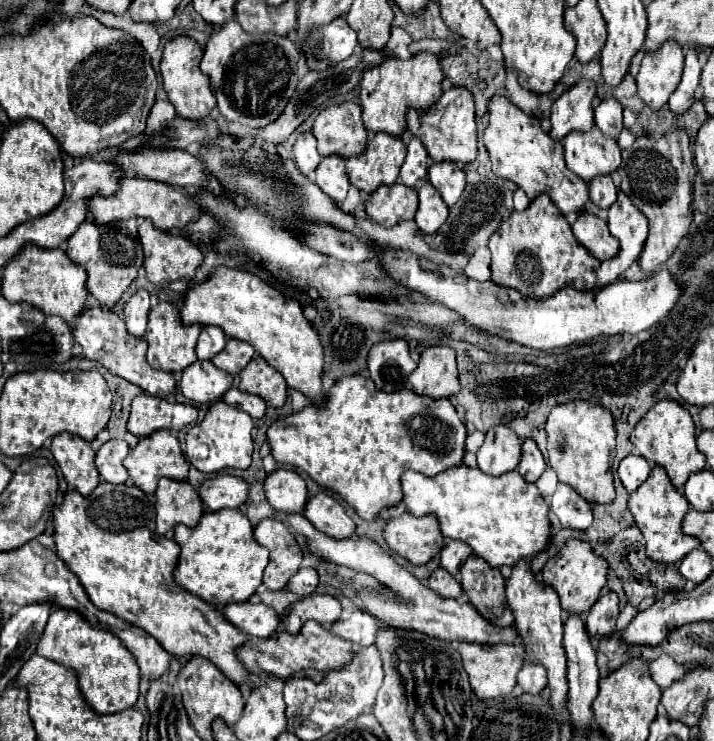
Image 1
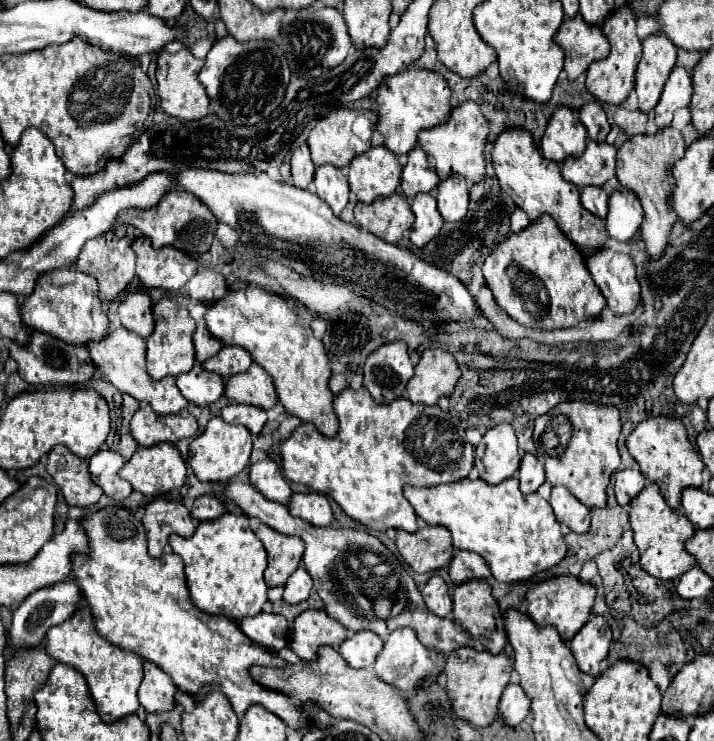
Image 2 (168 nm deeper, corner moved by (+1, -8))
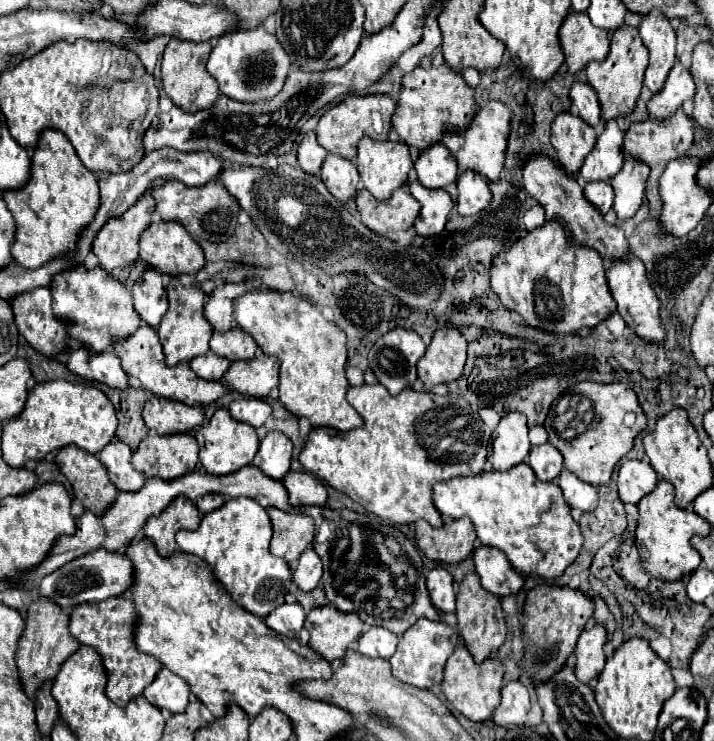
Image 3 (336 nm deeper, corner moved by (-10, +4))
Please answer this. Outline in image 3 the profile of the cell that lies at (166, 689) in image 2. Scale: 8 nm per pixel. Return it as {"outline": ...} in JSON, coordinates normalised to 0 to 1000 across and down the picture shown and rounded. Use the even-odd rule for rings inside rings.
{"outline":[[[227,901],[218,918],[207,923],[207,928],[202,931],[202,942],[207,947],[213,947],[218,955],[232,955],[241,964],[261,958],[263,937],[266,937],[263,923],[235,901]]]}

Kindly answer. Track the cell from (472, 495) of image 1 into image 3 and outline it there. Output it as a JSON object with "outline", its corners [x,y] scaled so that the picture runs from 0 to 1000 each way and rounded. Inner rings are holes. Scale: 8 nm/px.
{"outline":[[[768,596],[745,602],[739,626],[725,626],[711,637],[683,634],[613,650],[605,661],[605,677],[616,694],[630,699],[655,696],[669,729],[678,737],[703,742],[723,772],[754,775],[770,783],[782,780],[807,756],[815,740],[815,718],[798,696],[798,683],[790,677],[787,661],[768,650],[787,637],[787,613]]]}

